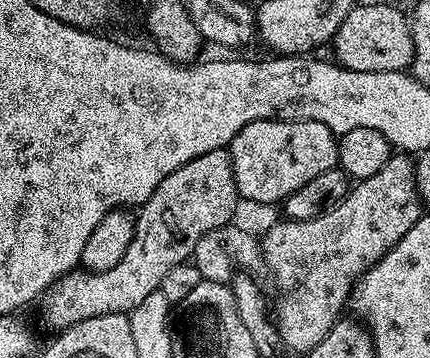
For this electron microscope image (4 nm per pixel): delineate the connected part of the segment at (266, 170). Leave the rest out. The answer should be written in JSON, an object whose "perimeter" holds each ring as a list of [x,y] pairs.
{"perimeter":[[[254,121],[237,131],[229,152],[240,198],[259,205],[281,203],[297,187],[305,187],[309,179],[317,179],[321,171],[339,164],[337,134],[329,131],[325,123],[312,121]]]}

